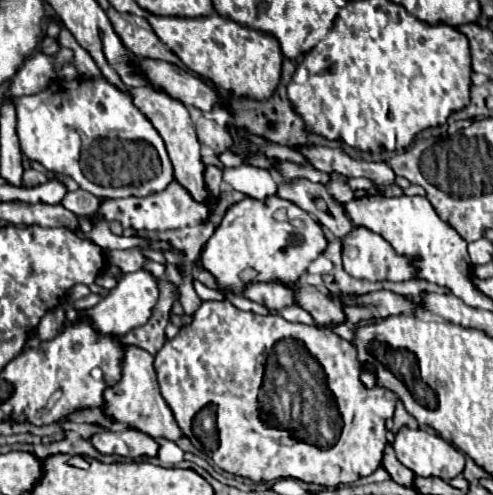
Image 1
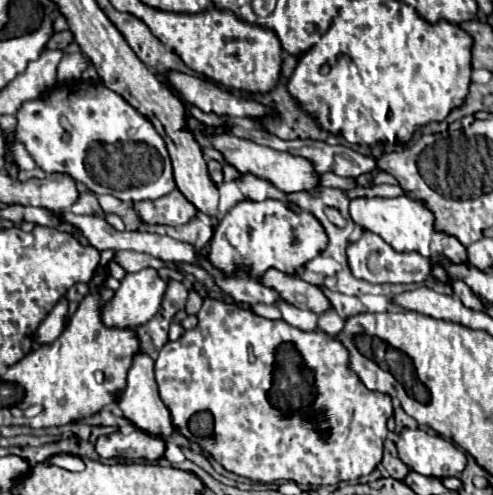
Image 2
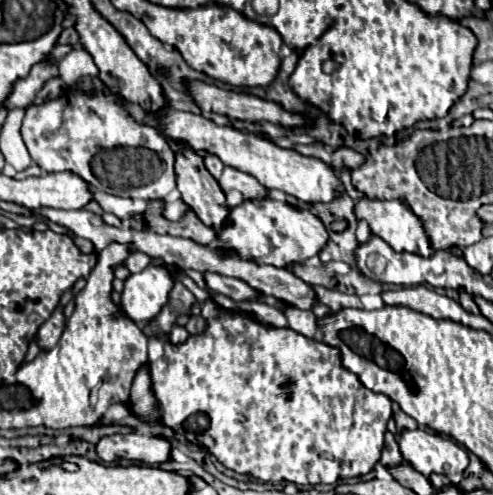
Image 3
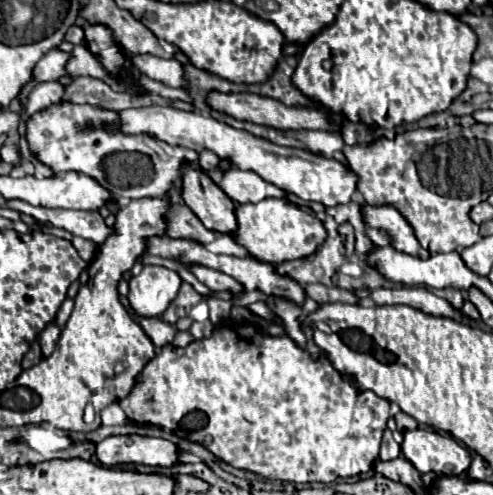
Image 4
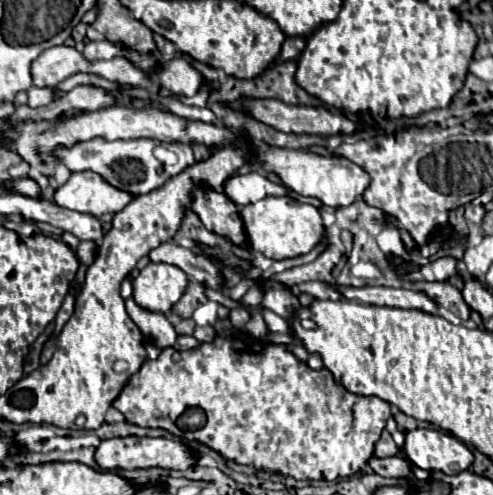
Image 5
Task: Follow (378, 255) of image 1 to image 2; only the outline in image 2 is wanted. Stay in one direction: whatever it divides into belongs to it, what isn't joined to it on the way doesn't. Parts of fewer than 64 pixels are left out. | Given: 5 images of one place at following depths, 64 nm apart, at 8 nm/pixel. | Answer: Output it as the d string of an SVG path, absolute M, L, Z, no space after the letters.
M368 230L362 232L362 238L360 238L360 240L348 244L346 256L348 256L350 272L352 272L356 278L362 278L362 280L372 282L372 284L384 284L384 282L410 284L410 282L424 282L424 280L430 280L430 260L426 260L426 258L420 256L418 252L400 254L400 252L396 252L390 244L386 244L378 234L368 232Z

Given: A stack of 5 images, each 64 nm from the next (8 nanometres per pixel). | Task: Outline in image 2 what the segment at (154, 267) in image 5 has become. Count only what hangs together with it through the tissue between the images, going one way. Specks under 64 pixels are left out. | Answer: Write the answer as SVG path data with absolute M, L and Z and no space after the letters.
M144 268L140 272L126 274L120 282L120 288L114 292L114 298L110 302L104 302L100 308L102 324L108 328L134 328L146 324L158 312L164 290L166 282L156 274L154 268Z

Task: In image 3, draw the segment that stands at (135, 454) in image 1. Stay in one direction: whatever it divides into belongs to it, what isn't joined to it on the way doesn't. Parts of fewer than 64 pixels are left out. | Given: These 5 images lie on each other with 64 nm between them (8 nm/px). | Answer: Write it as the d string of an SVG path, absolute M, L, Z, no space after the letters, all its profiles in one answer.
M138 432L112 434L112 436L104 436L96 444L96 454L104 462L130 460L130 462L144 462L152 466L168 460L170 444L160 436L144 436Z

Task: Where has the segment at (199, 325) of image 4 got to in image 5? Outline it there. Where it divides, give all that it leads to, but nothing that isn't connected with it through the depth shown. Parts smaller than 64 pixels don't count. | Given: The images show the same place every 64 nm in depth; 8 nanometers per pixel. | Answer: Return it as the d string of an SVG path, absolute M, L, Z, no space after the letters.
M196 326L194 328L194 338L198 342L212 342L216 336L216 330L212 326Z

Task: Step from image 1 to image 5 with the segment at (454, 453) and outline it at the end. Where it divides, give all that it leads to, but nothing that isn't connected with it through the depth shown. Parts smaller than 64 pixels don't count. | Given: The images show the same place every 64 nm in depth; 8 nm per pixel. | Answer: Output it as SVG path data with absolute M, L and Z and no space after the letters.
M416 428L406 434L404 454L422 470L438 470L444 474L460 474L468 470L474 456L464 442L432 428Z

